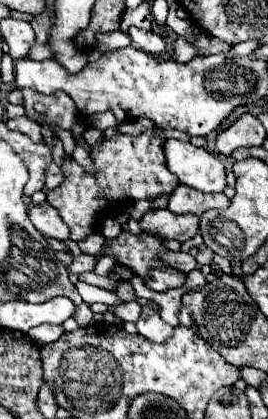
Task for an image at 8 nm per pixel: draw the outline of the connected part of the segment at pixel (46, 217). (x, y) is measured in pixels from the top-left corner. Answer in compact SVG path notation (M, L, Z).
M48 202L44 204L34 204L30 208L30 220L32 224L44 234L44 236L50 236L50 238L58 238L58 240L66 240L68 238L68 226L62 222L58 210L54 206L50 206Z

